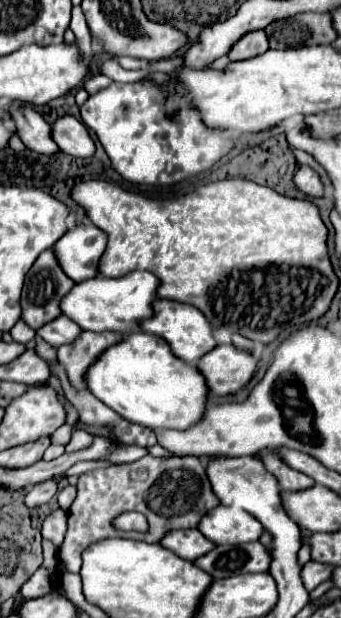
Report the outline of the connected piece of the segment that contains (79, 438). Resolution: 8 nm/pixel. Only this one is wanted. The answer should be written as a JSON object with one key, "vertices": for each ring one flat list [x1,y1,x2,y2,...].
{"vertices":[[74,429,72,431,72,439,66,445,66,451,74,451,74,449,82,449,84,445,90,445,90,433,82,431,82,429]]}

